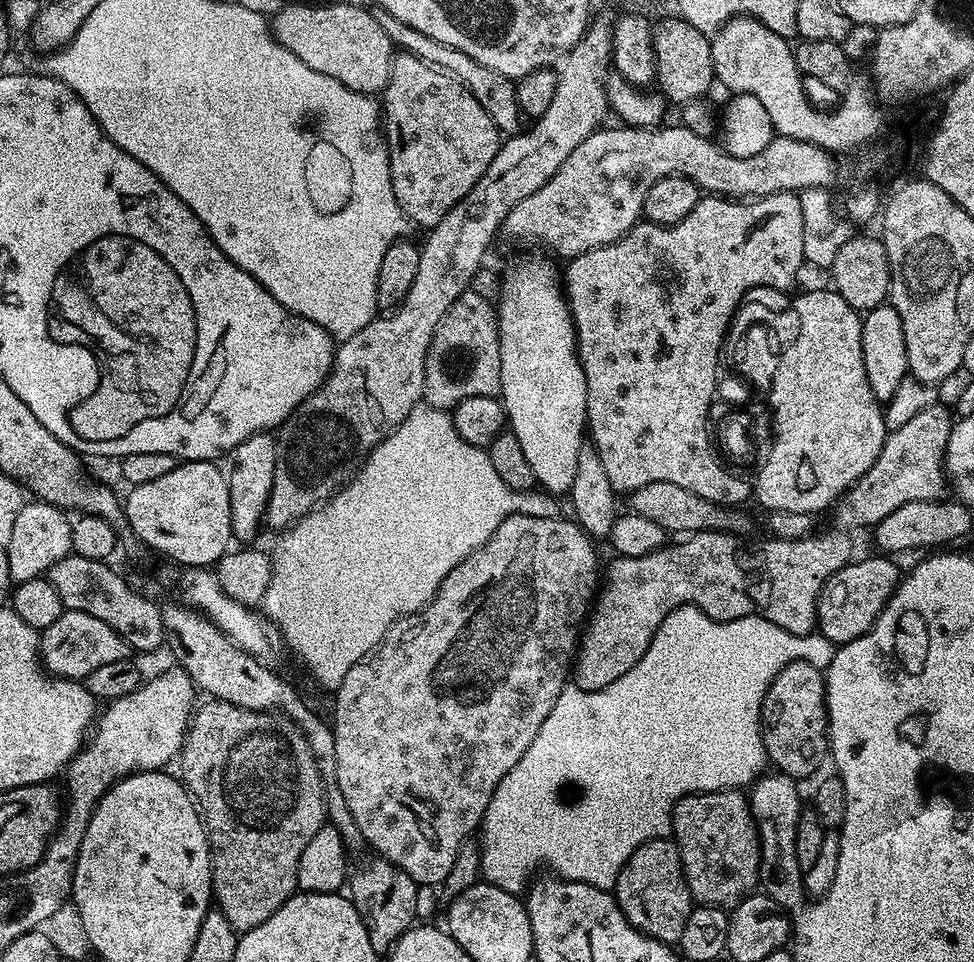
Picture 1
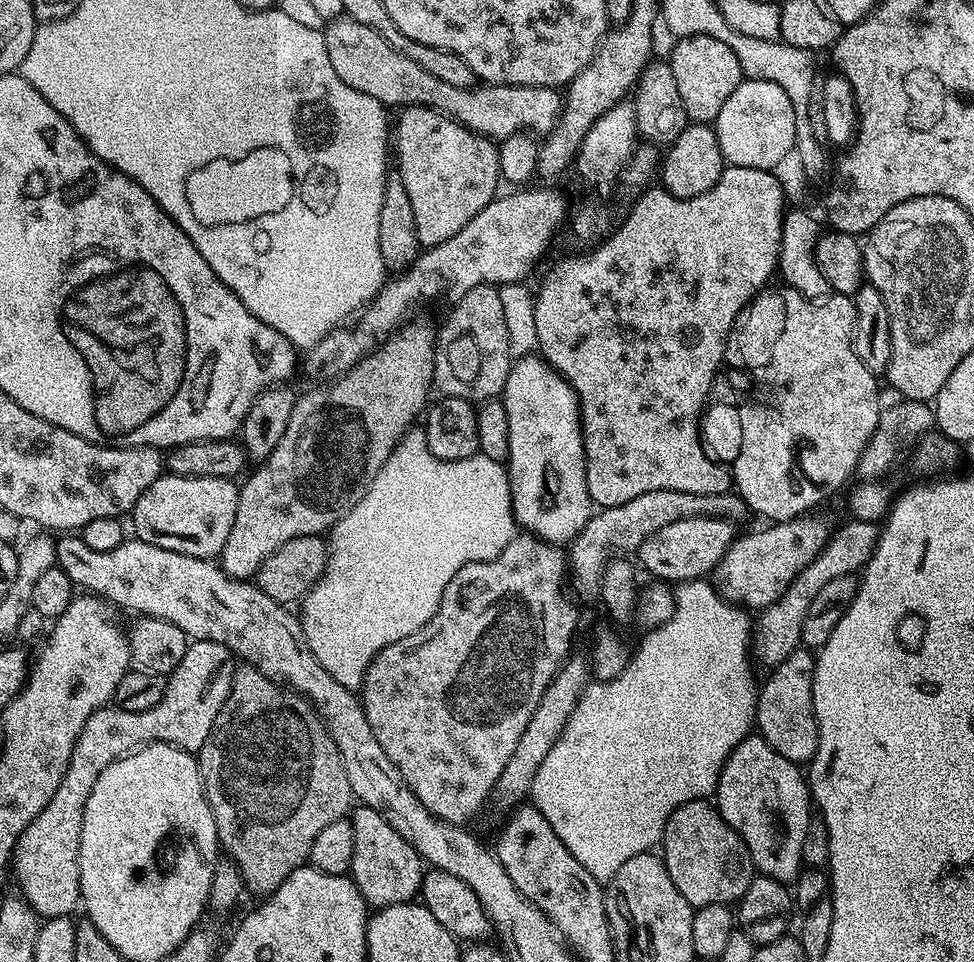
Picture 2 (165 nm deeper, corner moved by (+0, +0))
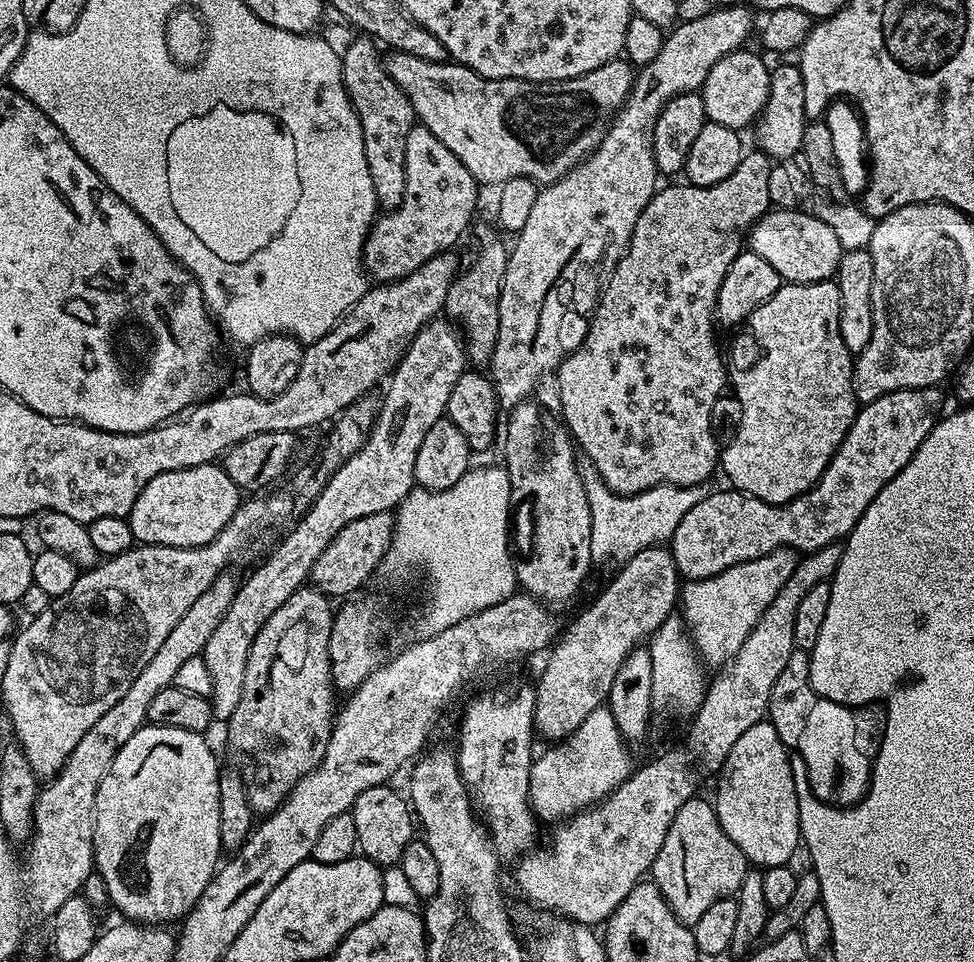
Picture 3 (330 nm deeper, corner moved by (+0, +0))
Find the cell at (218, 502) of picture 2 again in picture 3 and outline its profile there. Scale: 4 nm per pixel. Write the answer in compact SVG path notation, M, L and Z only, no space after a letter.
M213 462L150 478L126 519L132 528L133 541L140 544L197 548L211 542L224 529L241 503L242 489L224 473L219 463Z

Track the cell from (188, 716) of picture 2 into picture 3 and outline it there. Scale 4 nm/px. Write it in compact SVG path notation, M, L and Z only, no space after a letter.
M437 318L430 321L408 343L404 356L390 373L390 379L387 381L388 389L384 392L384 401L382 399L379 401L376 423L372 425L372 431L369 432L367 440L338 471L323 481L310 507L295 521L291 529L293 532L269 554L258 568L253 570L245 581L241 581L234 594L234 602L230 602L230 610L226 610L226 618L218 622L218 630L214 630L210 642L206 642L202 655L206 668L214 681L210 701L217 721L228 721L238 706L238 698L242 698L246 661L249 658L250 646L253 645L259 630L269 620L270 615L286 602L286 599L290 598L297 589L303 587L311 575L314 562L318 562L318 554L322 554L322 550L330 546L338 530L342 530L342 526L358 518L366 518L370 514L379 512L392 512L399 508L402 501L417 487L414 464L418 462L418 449L422 447L422 441L426 439L430 426L434 426L434 422L445 419L450 394L454 390L454 382L458 382L458 378L465 371L464 337L451 319Z

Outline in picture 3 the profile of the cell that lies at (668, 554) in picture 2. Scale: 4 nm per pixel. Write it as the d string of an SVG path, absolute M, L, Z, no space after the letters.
M936 386L899 388L863 405L857 411L846 438L832 455L832 461L826 466L819 482L809 492L803 492L790 502L771 504L748 496L745 492L709 491L692 510L687 511L670 539L670 551L681 577L685 581L705 580L722 574L722 570L730 570L730 566L757 560L779 548L794 548L797 553L807 554L843 541L854 530L858 518L862 518L866 506L874 502L878 490L882 490L882 486L886 486L886 482L894 479L904 469L906 462L914 458L918 446L922 446L936 421L941 419L940 407L944 404L944 396L940 391L941 389Z

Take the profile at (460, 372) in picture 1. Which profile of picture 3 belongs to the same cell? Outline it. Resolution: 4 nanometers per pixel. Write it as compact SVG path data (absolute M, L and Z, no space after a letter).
M479 224L475 225L474 233L476 232L480 249L477 250L472 265L465 272L463 269L450 286L446 294L444 312L455 321L464 337L467 359L476 363L473 365L484 366L491 361L494 346L498 342L498 298L506 274L510 248L507 243L504 245L500 241L501 233L495 227L492 229Z

